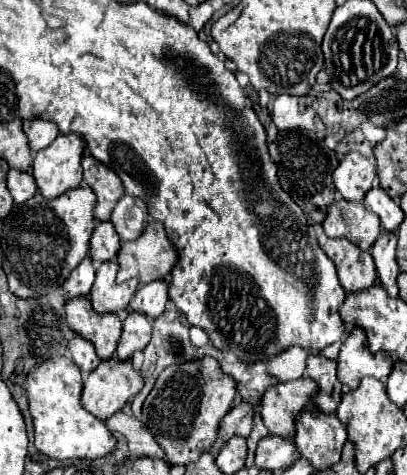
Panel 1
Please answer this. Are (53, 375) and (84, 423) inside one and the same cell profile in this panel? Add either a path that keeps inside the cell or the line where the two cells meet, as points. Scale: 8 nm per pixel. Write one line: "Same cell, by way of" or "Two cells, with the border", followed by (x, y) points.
Same cell, by way of (79, 416)

